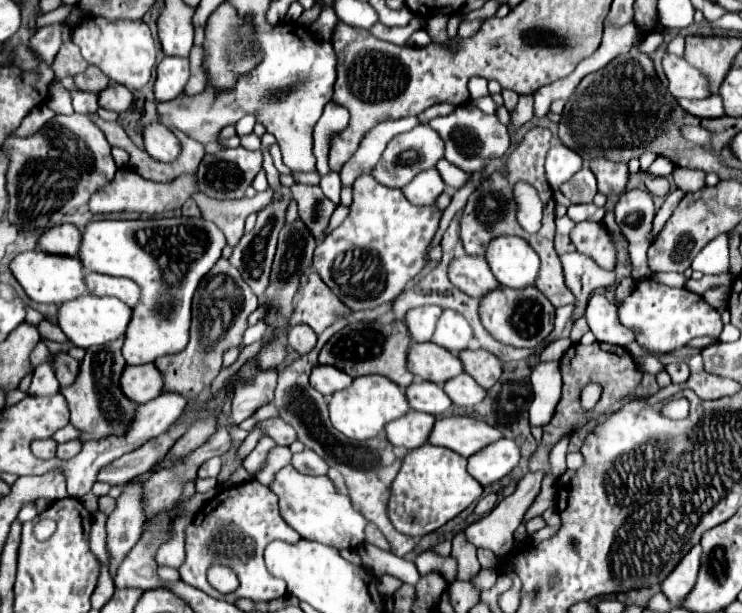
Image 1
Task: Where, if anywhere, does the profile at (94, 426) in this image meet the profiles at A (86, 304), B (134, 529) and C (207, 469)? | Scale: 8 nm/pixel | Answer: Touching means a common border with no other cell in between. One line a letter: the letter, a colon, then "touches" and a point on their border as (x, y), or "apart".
A: touches (105, 343)
B: apart
C: apart

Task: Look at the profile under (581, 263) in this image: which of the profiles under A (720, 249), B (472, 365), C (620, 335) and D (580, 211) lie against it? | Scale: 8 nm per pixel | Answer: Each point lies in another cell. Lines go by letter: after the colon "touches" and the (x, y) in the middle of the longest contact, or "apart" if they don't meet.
A: apart
B: apart
C: touches (586, 304)
D: apart

